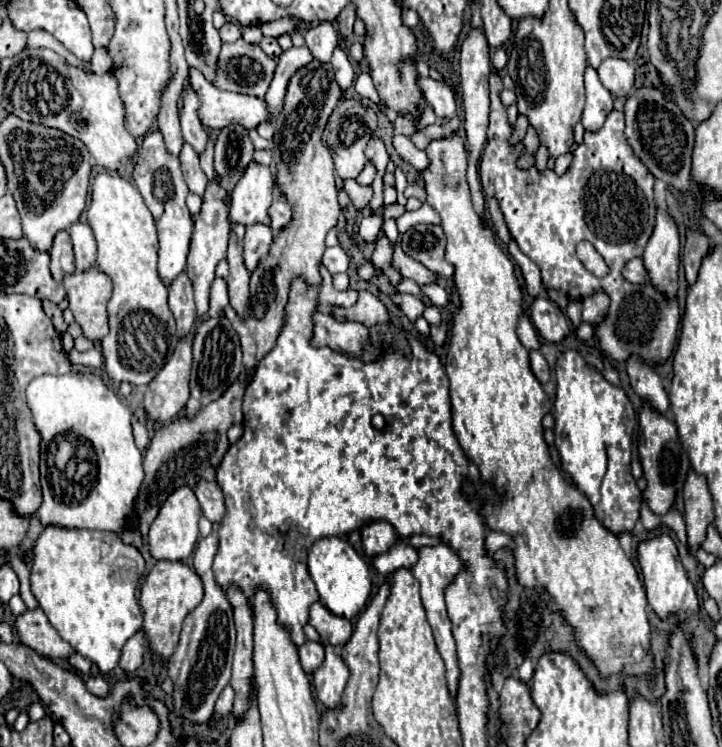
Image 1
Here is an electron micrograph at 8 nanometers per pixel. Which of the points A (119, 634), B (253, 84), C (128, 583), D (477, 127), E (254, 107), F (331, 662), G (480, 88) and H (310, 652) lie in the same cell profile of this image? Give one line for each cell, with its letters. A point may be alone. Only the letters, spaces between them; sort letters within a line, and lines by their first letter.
A C
B
D G
E
F
H

